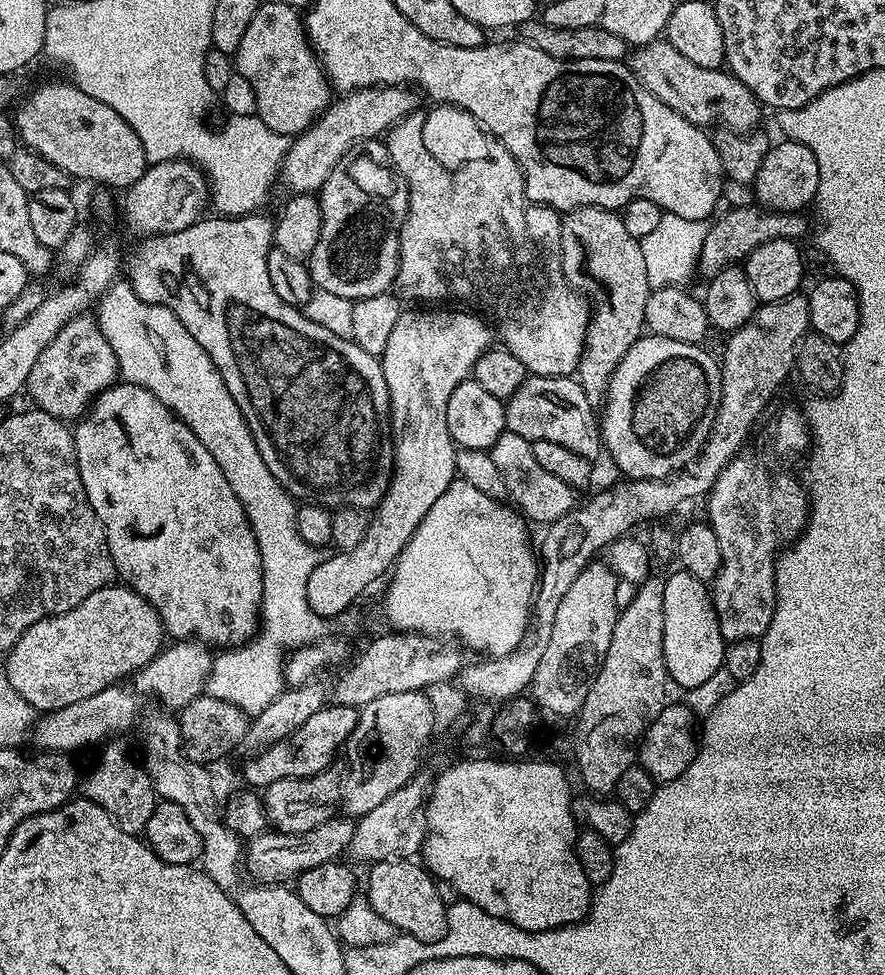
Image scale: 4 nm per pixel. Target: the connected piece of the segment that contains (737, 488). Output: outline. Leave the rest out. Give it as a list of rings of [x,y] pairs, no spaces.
[[[735,456],[718,474],[712,491],[706,497],[708,503],[707,523],[718,536],[718,547],[722,550],[722,566],[710,581],[712,609],[716,612],[718,626],[725,641],[755,640],[763,636],[774,618],[776,605],[776,557],[785,542],[791,542],[804,531],[810,515],[810,497],[805,485],[800,484],[788,472],[775,472],[764,460],[756,456]]]

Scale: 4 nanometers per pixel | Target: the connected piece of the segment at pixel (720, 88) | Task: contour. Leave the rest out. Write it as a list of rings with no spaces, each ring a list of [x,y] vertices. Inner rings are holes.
[[[667,38],[639,45],[627,57],[626,63],[638,82],[642,82],[642,86],[646,86],[646,90],[650,90],[658,102],[666,102],[670,110],[682,114],[682,118],[702,129],[708,130],[711,124],[720,123],[721,129],[748,134],[760,120],[760,101],[737,76],[727,70],[707,68],[690,62],[690,58],[685,58],[679,50],[670,46]]]

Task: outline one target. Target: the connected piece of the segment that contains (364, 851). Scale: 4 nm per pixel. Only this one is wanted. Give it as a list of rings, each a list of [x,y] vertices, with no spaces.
[[[417,771],[410,777],[406,786],[394,790],[386,802],[370,810],[370,814],[359,817],[355,821],[354,836],[350,838],[347,855],[352,855],[356,860],[365,860],[365,865],[381,864],[384,860],[402,860],[409,858],[421,851],[424,847],[424,809],[428,802],[428,794],[432,791],[433,773]]]

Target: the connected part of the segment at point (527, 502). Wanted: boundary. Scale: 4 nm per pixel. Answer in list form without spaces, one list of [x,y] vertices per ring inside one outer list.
[[[506,430],[498,438],[498,442],[494,442],[490,451],[494,458],[494,466],[498,466],[498,474],[502,474],[507,499],[512,499],[511,503],[529,521],[537,520],[540,526],[547,526],[553,524],[558,518],[562,518],[572,508],[577,507],[577,489],[562,482],[562,478],[554,478],[554,474],[548,473],[539,464],[538,458],[534,458],[531,440]]]

